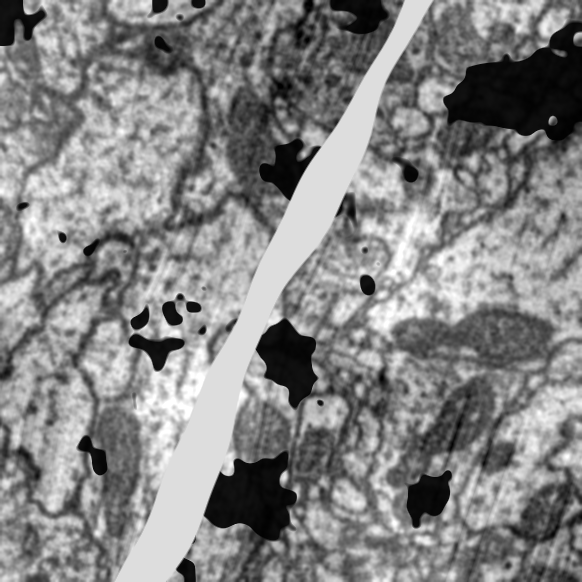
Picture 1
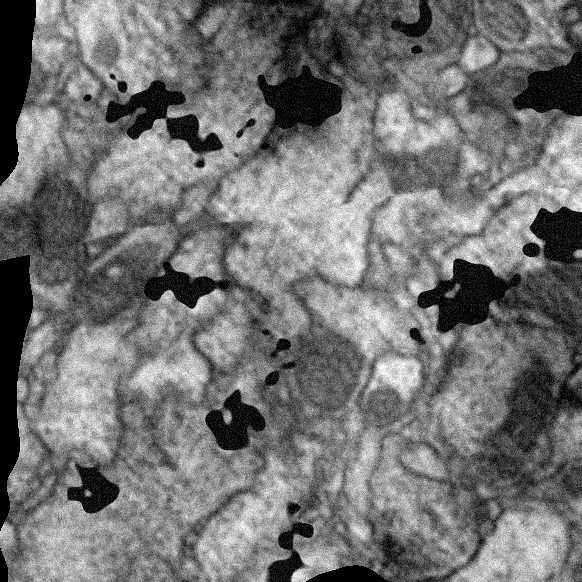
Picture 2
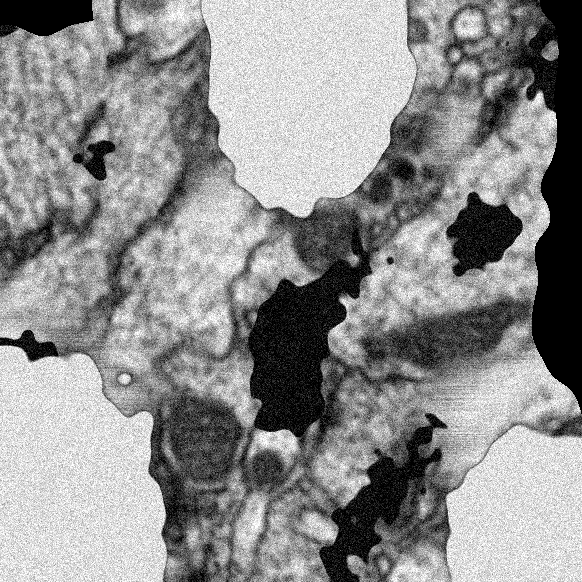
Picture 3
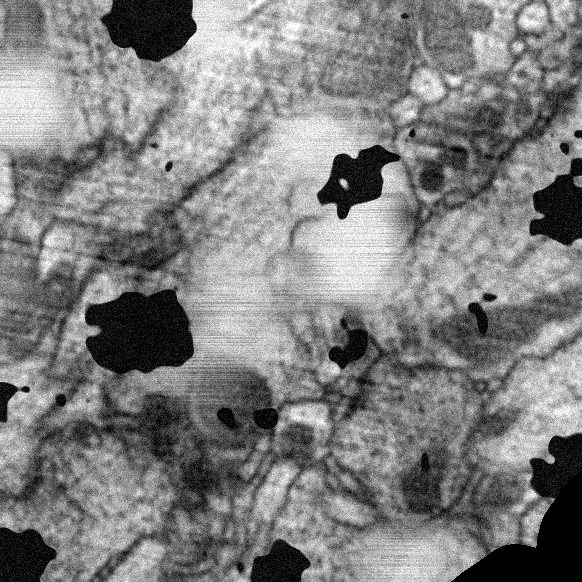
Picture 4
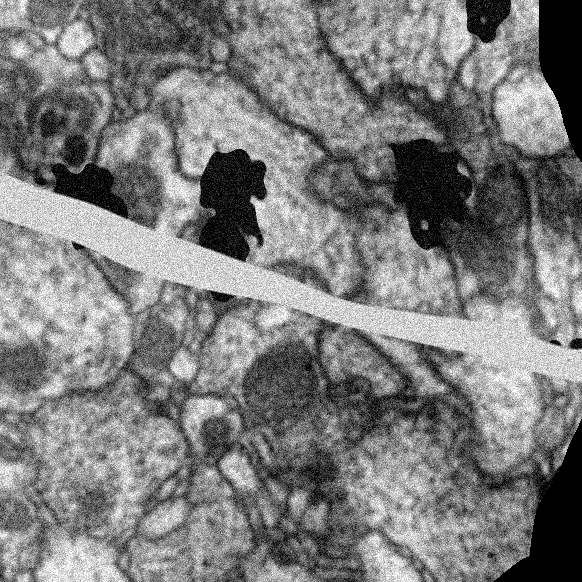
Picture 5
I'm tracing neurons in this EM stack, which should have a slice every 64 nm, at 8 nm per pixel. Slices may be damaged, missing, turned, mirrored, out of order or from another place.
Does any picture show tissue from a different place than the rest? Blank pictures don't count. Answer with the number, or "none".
none

